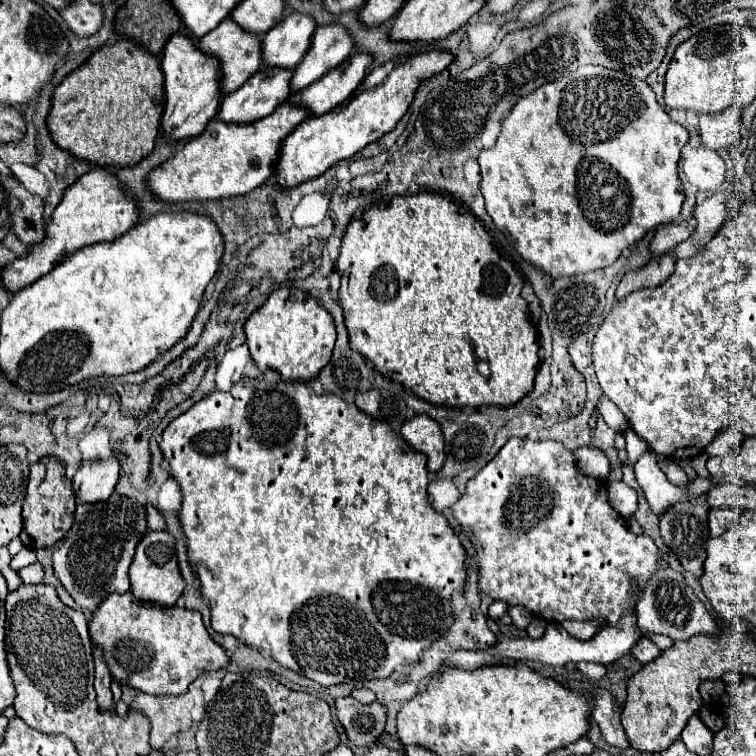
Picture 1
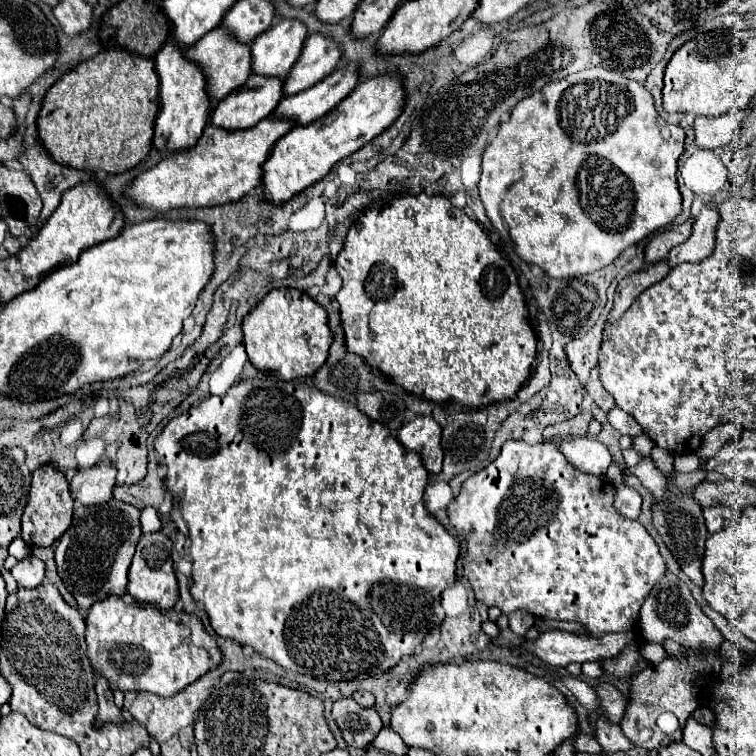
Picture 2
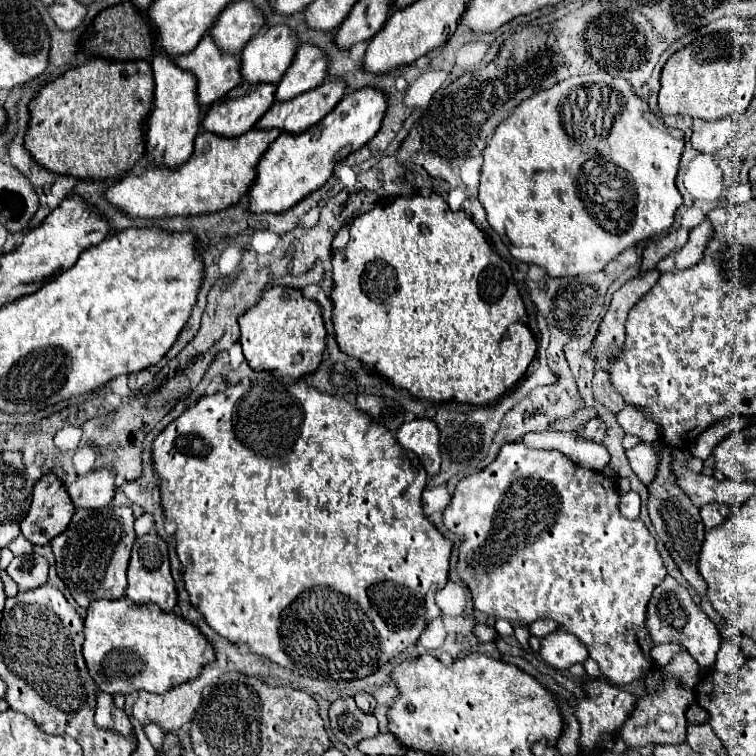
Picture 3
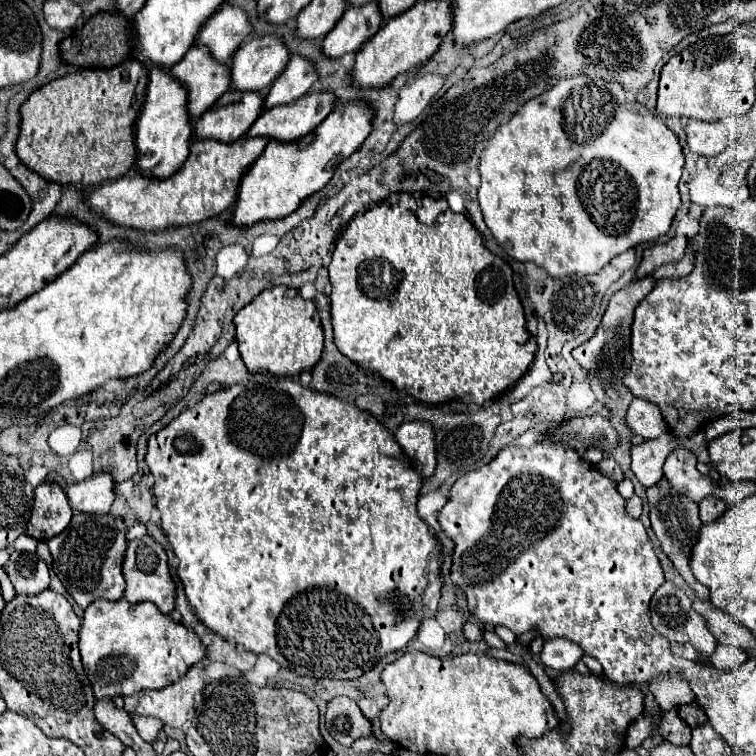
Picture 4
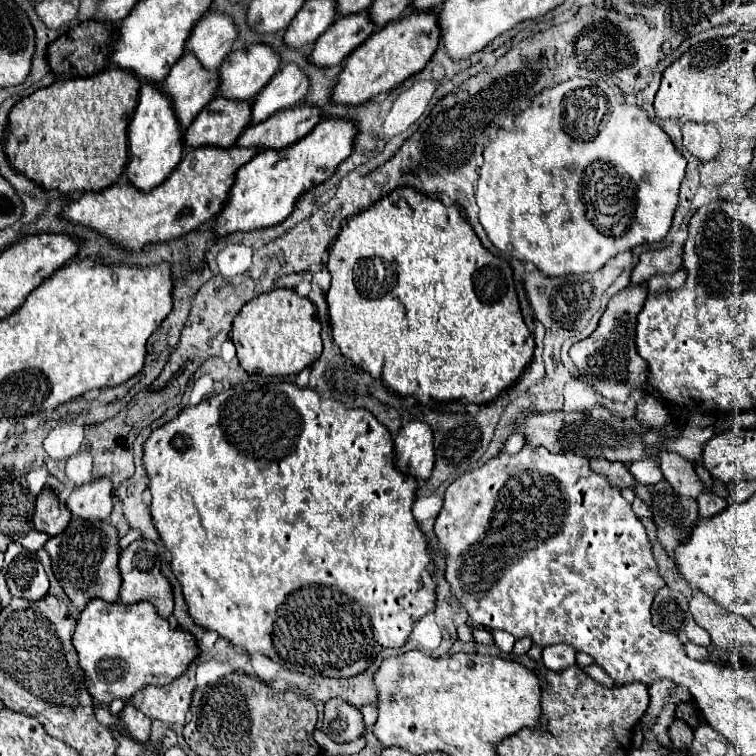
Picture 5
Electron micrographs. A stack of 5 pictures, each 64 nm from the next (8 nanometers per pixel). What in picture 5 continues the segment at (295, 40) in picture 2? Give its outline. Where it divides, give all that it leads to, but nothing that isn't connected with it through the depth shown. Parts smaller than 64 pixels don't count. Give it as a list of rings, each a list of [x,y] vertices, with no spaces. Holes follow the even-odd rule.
[[[264,44],[230,52],[218,68],[216,98],[248,100],[268,84],[280,68],[280,56]]]

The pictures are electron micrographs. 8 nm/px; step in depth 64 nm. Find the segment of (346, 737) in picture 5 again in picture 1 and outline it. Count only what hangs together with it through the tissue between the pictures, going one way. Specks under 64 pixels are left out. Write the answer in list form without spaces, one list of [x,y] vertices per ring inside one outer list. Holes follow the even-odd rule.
[[[352,696],[336,700],[336,716],[348,740],[356,746],[374,744],[386,726],[386,708],[380,706],[380,702],[364,706]]]

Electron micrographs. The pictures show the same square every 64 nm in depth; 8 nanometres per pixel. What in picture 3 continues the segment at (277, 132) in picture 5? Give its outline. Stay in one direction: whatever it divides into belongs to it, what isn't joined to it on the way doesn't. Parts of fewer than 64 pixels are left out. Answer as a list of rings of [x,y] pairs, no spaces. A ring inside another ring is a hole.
[[[326,80],[318,88],[292,98],[288,102],[274,102],[270,110],[258,120],[256,130],[280,130],[284,134],[302,134],[318,124],[344,98],[342,80]]]

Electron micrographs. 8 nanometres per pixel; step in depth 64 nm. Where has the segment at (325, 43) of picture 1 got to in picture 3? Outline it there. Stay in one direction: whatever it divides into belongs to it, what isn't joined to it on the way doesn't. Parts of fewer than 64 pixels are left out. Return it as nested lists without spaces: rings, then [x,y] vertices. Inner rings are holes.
[[[304,44],[298,48],[290,68],[282,76],[276,86],[274,98],[278,102],[292,100],[316,86],[320,86],[326,78],[326,58],[324,52],[316,46]]]

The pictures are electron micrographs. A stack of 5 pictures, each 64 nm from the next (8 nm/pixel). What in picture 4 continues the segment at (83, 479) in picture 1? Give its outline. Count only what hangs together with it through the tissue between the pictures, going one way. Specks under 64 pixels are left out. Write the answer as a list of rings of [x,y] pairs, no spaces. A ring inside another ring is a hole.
[[[100,472],[66,488],[72,510],[82,514],[108,514],[114,502],[114,482],[110,474]]]

